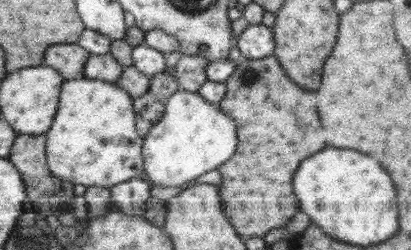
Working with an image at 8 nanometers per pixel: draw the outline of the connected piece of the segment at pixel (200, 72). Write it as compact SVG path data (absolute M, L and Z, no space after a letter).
M202 54L183 55L173 68L179 90L197 92L198 88L208 81L206 66L210 63L210 59Z

